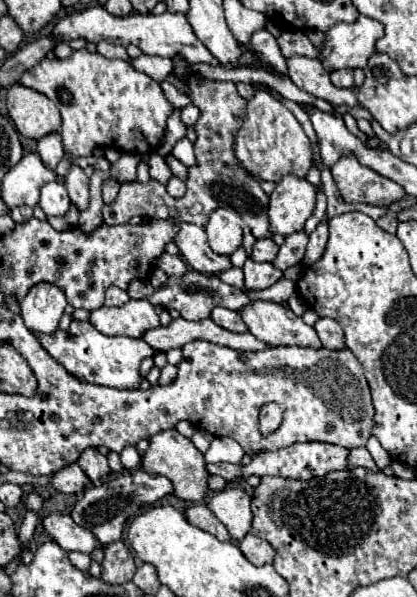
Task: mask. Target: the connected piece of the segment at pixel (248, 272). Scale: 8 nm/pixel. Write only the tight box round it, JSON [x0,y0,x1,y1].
[243,257,283,291]

